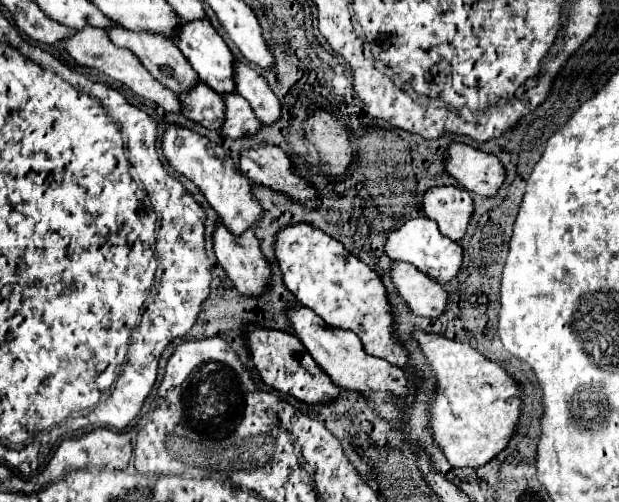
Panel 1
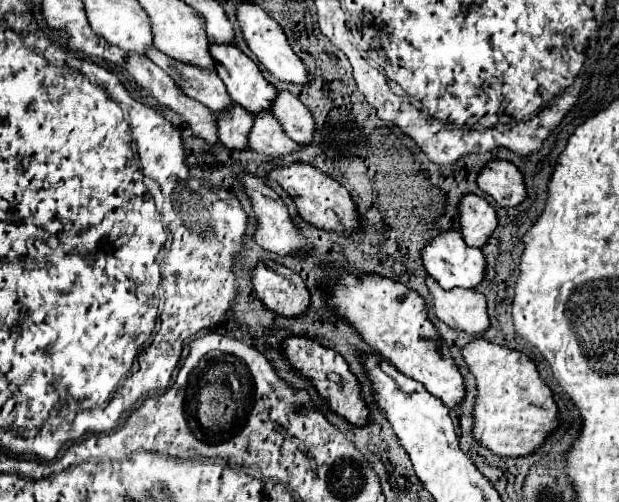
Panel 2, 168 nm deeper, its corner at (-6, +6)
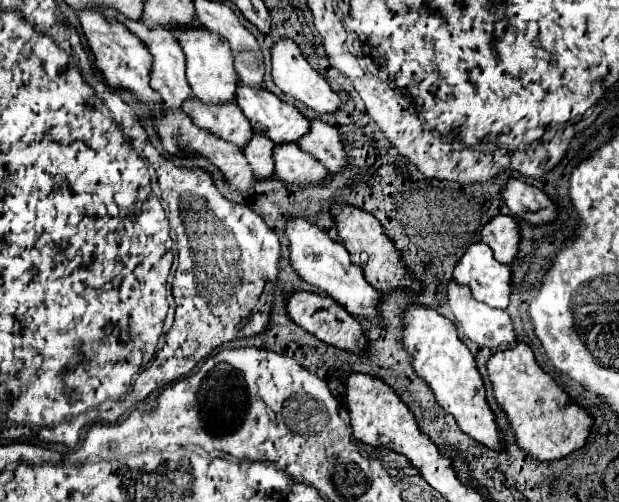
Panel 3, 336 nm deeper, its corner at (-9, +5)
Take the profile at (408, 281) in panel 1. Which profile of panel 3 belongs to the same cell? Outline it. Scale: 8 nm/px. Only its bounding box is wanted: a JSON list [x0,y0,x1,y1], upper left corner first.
[447,284,515,348]

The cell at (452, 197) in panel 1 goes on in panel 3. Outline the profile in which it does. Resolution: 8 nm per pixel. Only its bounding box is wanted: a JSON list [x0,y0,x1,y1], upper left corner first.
[479,214,519,264]

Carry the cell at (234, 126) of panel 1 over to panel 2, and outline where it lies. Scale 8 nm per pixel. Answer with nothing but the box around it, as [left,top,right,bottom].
[250,113,302,157]

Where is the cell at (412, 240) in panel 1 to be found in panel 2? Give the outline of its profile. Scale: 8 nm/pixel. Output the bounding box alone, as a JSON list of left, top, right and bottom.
[422,231,486,289]

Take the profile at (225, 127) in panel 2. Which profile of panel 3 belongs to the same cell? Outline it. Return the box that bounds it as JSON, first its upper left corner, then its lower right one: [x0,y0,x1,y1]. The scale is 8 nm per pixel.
[243,132,273,178]

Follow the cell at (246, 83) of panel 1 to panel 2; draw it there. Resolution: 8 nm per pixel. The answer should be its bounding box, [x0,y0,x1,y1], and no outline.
[272,91,316,145]

